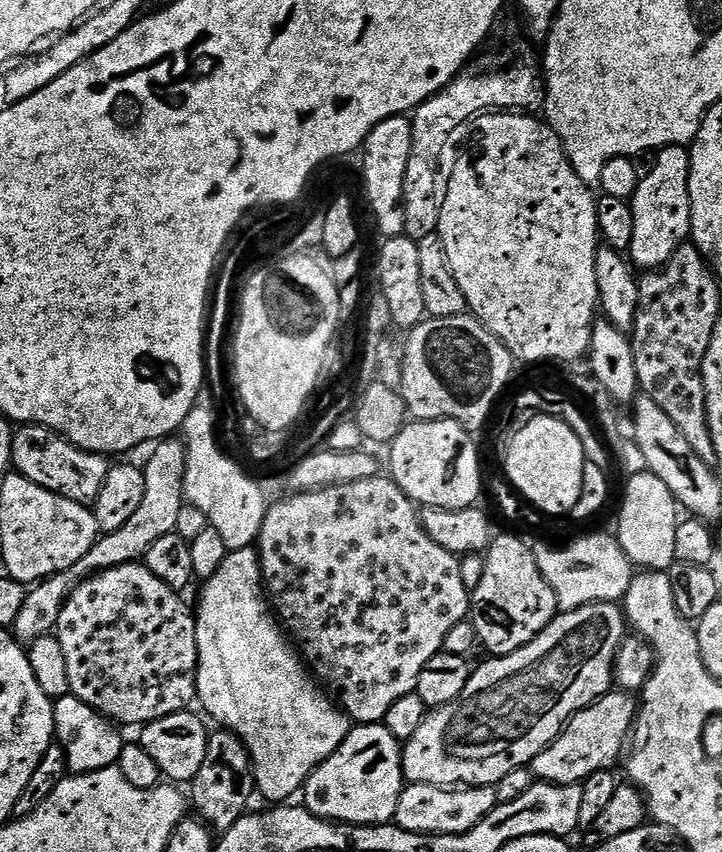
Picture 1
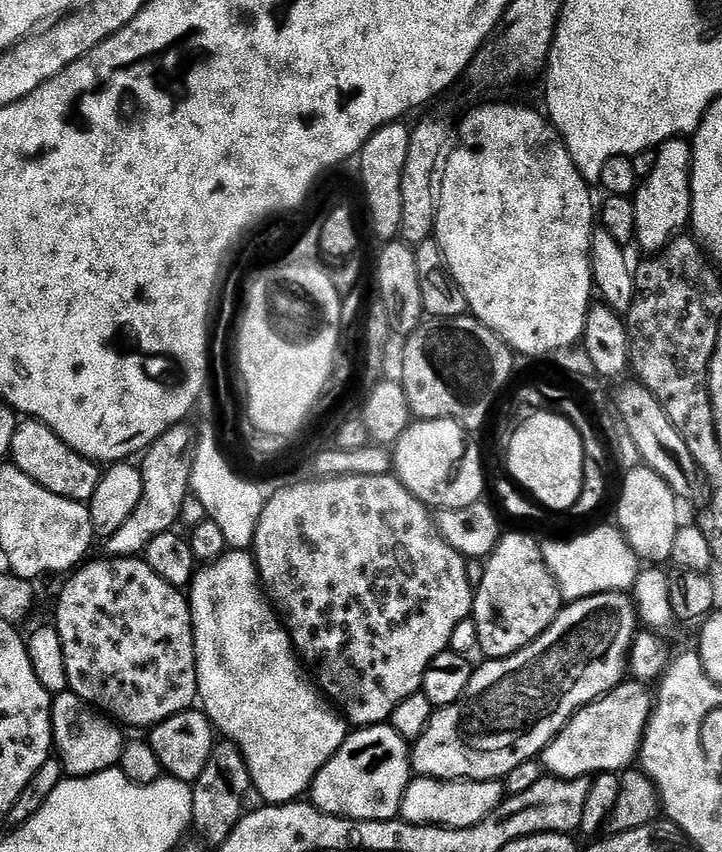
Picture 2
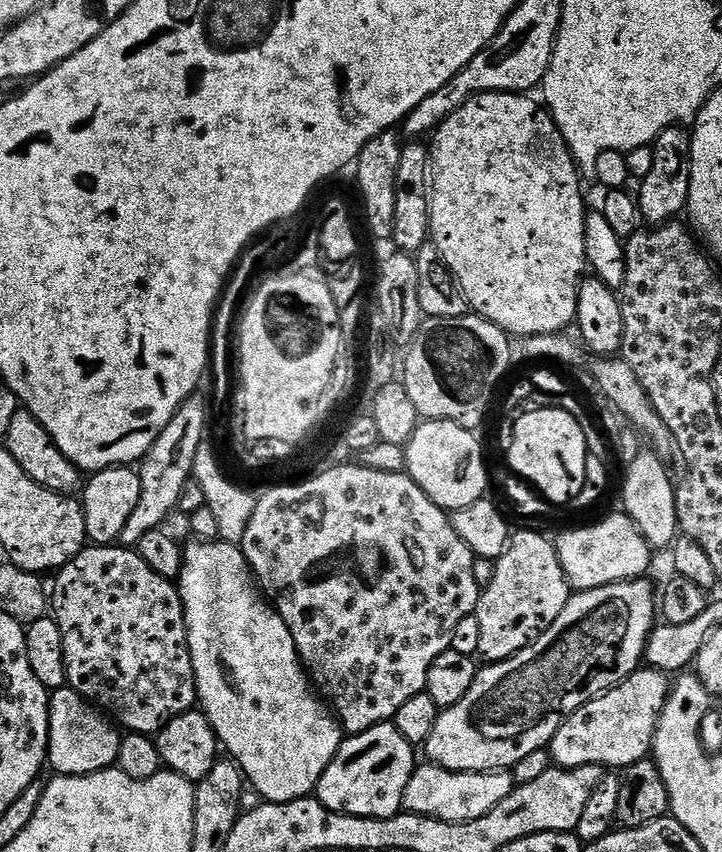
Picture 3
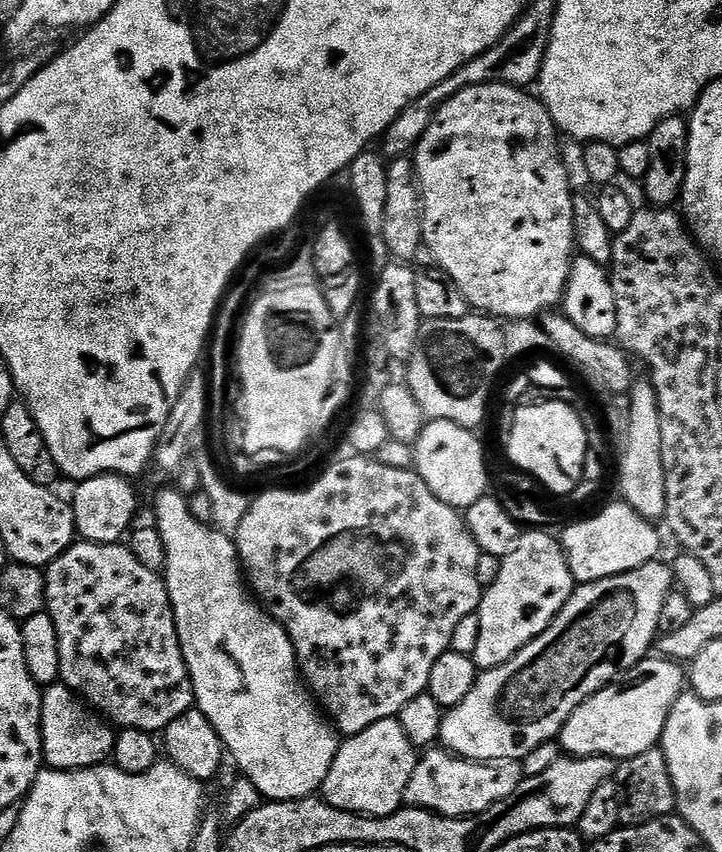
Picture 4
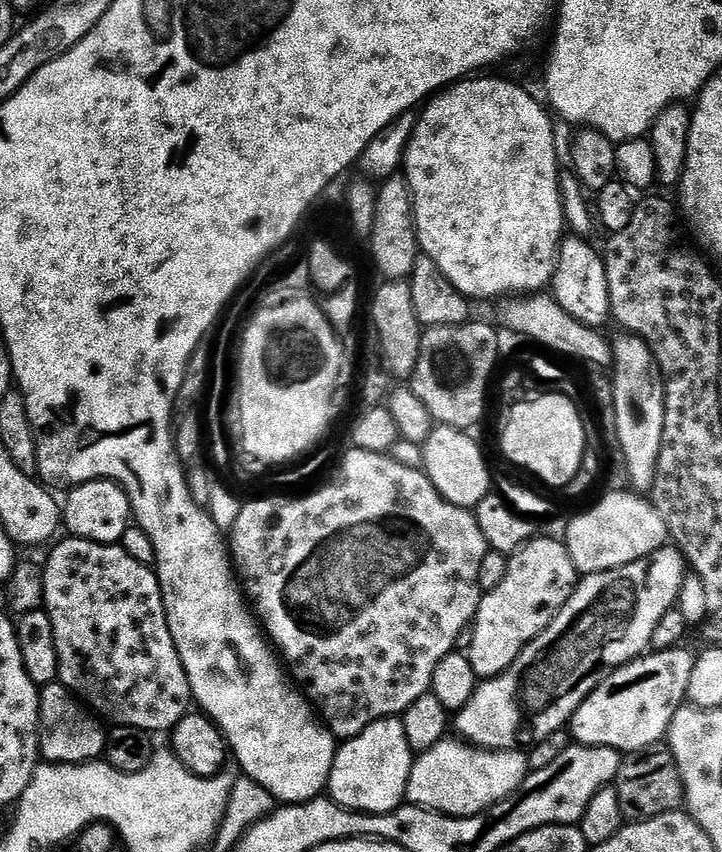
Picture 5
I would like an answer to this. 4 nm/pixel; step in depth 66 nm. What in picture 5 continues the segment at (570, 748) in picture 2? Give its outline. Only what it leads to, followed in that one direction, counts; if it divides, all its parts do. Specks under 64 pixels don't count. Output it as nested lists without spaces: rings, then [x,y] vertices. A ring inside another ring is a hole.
[[[681,646],[665,652],[649,651],[621,668],[611,669],[573,714],[571,739],[586,746],[613,748],[621,754],[643,752],[659,745],[667,737],[674,714],[685,707],[688,675],[694,670],[696,659],[695,651]]]

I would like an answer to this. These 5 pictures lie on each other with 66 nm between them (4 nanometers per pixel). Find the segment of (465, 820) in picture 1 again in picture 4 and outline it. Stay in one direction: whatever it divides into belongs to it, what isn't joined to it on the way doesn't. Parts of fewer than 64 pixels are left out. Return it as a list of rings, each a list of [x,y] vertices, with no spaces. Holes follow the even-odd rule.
[[[436,746],[417,759],[414,774],[410,774],[410,782],[404,791],[404,804],[427,808],[440,816],[478,816],[490,806],[514,794],[521,779],[522,769],[519,763],[464,760],[461,756],[454,756],[443,747]]]

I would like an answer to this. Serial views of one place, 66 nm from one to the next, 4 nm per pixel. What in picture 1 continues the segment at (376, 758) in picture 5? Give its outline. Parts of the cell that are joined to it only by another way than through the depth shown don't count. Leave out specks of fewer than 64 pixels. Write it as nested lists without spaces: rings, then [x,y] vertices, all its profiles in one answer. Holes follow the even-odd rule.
[[[383,723],[362,724],[353,727],[335,754],[312,771],[312,777],[302,789],[302,804],[323,820],[336,820],[340,824],[386,824],[396,819],[398,798],[404,787],[406,781],[401,741],[396,740]]]

